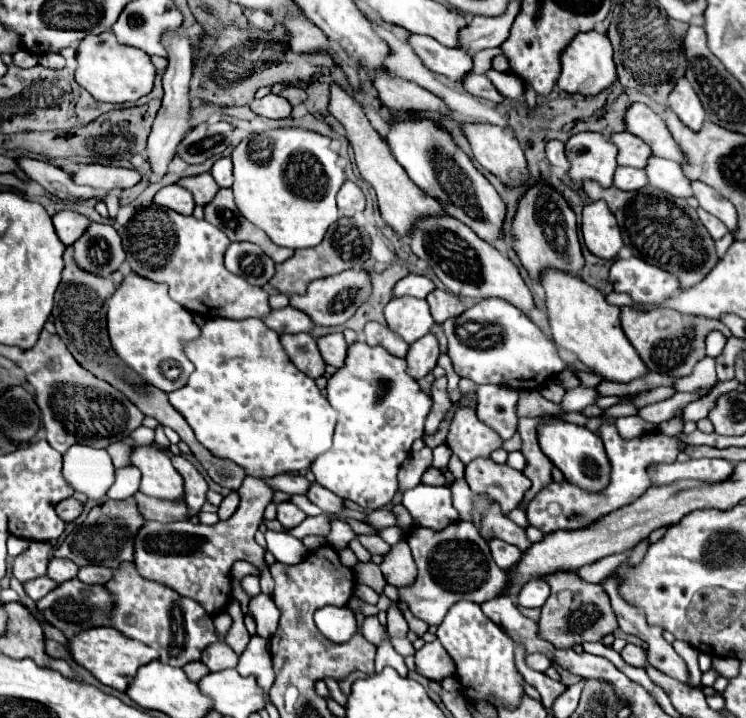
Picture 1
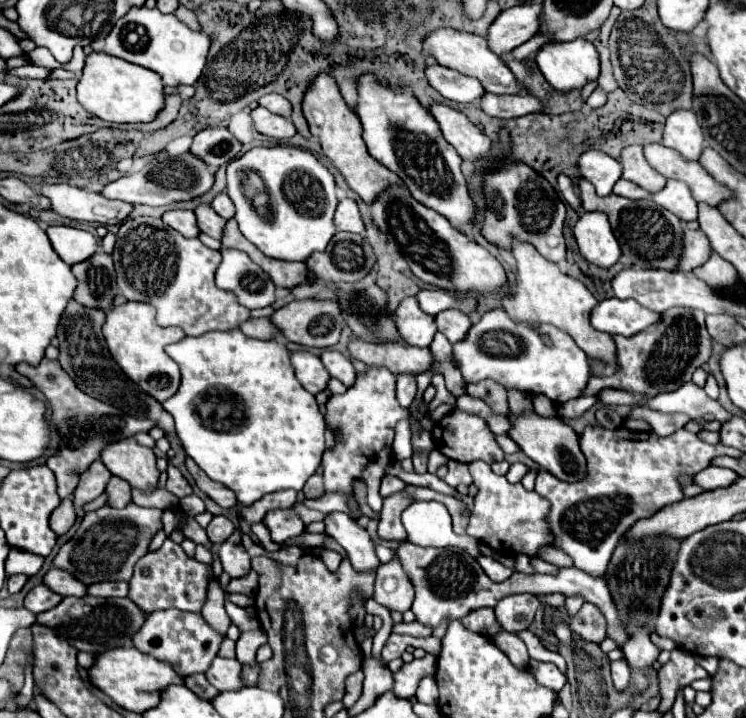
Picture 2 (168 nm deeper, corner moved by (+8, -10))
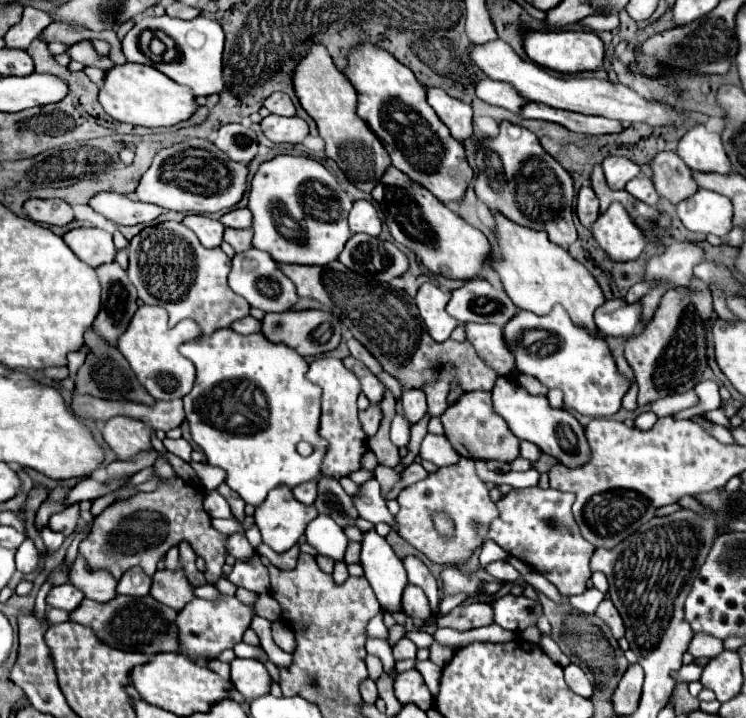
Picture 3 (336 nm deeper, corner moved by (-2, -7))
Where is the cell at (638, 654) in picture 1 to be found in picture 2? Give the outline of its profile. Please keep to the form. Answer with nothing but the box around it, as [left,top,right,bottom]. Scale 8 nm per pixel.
[612,660,630,690]

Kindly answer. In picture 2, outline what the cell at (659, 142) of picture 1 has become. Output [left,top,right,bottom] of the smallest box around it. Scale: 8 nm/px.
[642,142,730,206]

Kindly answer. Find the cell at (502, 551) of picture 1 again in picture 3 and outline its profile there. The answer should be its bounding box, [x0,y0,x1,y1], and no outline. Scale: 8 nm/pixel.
[484,561,520,583]

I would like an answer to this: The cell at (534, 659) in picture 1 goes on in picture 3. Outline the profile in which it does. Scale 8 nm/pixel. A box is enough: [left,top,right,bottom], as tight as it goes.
[564,663,594,699]

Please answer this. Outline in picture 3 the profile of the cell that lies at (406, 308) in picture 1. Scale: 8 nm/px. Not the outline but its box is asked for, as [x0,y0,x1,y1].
[416,283,458,341]

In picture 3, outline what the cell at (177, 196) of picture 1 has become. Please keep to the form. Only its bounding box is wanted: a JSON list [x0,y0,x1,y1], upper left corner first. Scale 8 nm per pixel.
[184,215,224,249]

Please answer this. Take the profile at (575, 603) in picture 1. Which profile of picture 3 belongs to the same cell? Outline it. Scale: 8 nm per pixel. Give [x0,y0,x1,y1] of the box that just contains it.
[596,597,624,639]

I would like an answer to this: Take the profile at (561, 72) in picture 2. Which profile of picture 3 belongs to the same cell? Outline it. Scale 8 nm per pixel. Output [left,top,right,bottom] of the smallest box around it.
[522,29,604,73]

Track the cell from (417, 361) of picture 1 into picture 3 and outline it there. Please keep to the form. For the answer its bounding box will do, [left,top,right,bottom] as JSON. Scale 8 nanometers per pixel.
[402,391,426,425]

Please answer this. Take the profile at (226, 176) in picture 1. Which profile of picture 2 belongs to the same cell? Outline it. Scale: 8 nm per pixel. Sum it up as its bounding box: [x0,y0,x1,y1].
[212,192,234,220]

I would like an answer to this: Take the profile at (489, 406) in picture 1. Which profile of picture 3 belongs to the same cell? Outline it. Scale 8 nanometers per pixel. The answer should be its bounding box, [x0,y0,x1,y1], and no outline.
[520,441,542,463]

